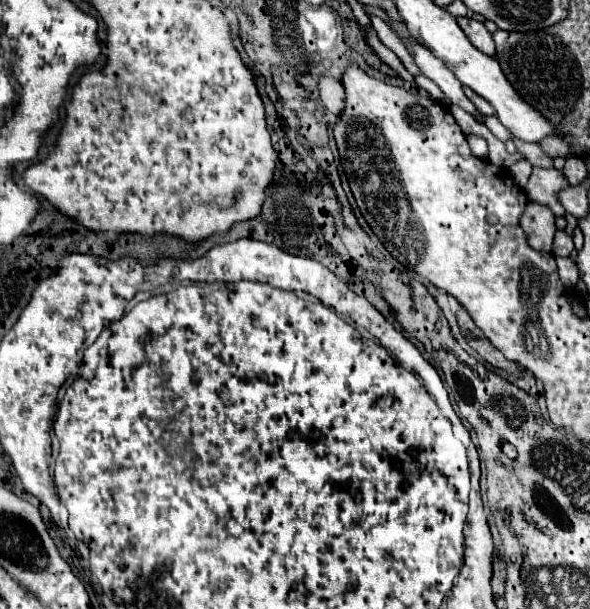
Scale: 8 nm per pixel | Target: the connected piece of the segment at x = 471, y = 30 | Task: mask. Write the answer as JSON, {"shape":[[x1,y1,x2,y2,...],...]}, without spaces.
{"shape":[[457,17,457,23,463,29,463,33,469,37,469,41,479,51,483,51,485,55,491,55,491,57,495,55,493,37,491,37,491,33,485,29,485,25,481,21,475,21,475,19,469,19,469,17]]}

